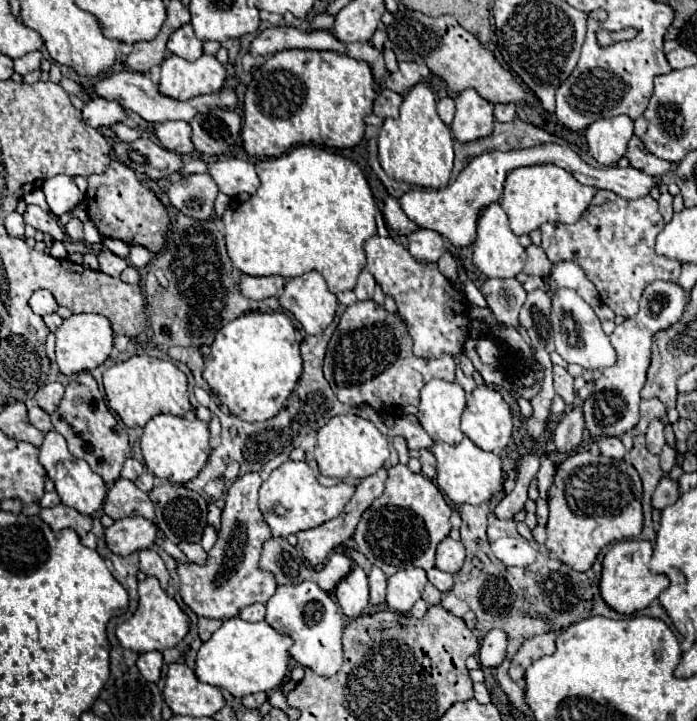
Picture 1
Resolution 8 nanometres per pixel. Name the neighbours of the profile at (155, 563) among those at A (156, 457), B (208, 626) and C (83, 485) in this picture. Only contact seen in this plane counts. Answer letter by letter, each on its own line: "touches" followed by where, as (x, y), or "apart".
A: apart
B: apart
C: apart

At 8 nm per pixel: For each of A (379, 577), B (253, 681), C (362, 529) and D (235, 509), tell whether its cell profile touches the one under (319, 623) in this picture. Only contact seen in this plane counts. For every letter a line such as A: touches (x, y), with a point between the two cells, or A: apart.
A: apart
B: touches (282, 634)
C: apart
D: touches (272, 595)

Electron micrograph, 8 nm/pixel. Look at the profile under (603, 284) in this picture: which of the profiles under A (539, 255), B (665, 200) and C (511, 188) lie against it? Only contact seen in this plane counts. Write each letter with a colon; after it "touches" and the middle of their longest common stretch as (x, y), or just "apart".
A: touches (546, 255)
B: touches (660, 213)
C: touches (571, 223)

